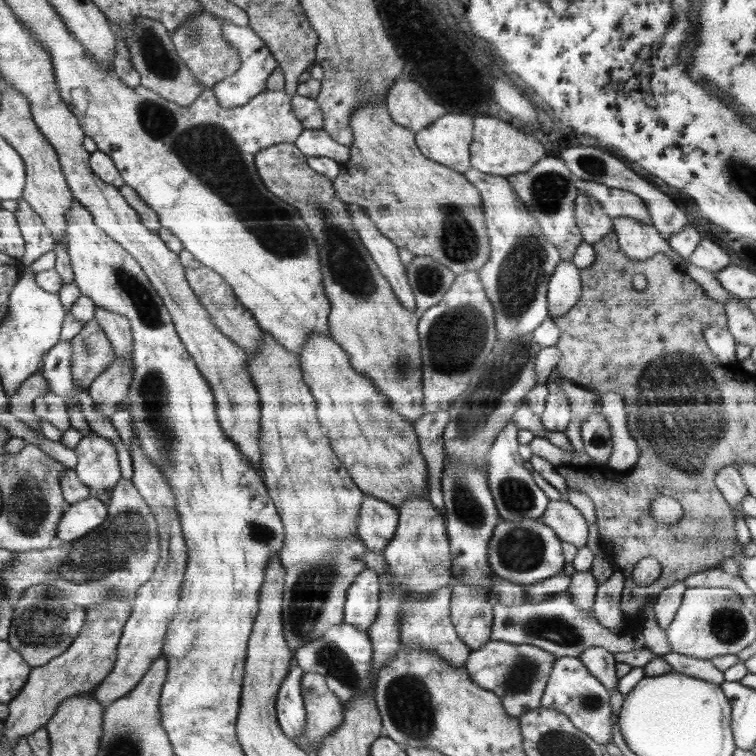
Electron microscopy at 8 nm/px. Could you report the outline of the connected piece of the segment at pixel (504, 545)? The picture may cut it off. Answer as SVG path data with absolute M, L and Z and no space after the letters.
M537 519L501 521L488 542L488 563L495 575L516 583L529 585L562 573L565 558L562 541L556 532Z

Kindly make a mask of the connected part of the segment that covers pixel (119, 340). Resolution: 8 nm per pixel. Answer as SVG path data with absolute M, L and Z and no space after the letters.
M97 307L94 318L110 340L117 358L132 358L134 339L126 316Z

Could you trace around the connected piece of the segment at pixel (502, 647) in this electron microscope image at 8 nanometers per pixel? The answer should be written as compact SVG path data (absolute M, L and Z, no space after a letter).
M490 639L480 649L469 654L465 668L478 686L500 697L504 710L510 716L519 718L541 705L541 696L556 660L556 656L550 652L531 644Z

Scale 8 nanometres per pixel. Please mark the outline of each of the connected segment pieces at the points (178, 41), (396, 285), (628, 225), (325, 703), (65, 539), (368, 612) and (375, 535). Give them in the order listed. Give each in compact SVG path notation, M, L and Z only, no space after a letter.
M206 11L192 16L190 20L186 20L180 28L176 28L174 32L170 33L170 38L178 56L186 64L188 70L192 72L194 78L202 86L206 86L206 89L211 89L224 78L232 76L240 66L236 48L222 36L220 20Z
M348 205L348 215L352 219L354 231L358 231L364 247L367 248L370 257L380 269L380 273L390 283L396 298L408 311L417 311L406 268L400 260L399 248L378 231L374 221L361 207Z
M623 216L613 217L613 232L618 244L627 258L631 260L647 260L656 254L663 253L680 271L687 270L690 265L687 258L678 257L668 241L651 223Z
M305 673L300 684L307 712L299 747L316 755L322 740L335 732L344 721L343 702L327 687L320 673Z
M96 496L72 503L59 524L55 543L71 544L82 539L100 526L106 520L107 514L107 506Z
M366 567L350 585L343 622L367 632L379 614L379 594L380 577L377 572Z
M364 495L358 516L358 536L366 549L384 550L396 532L398 511L398 508L382 499Z

